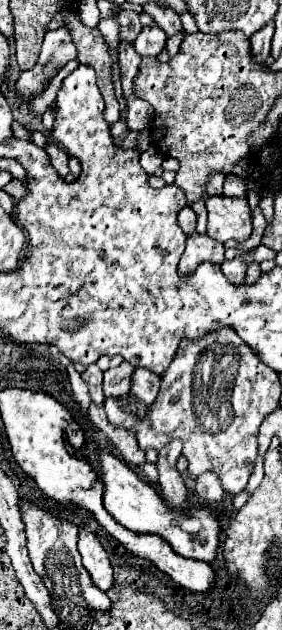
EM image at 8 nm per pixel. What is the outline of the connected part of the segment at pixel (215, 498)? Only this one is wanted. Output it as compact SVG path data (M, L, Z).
M204 472L200 478L196 478L196 492L200 496L202 504L214 504L222 500L224 488L216 476L216 472Z

